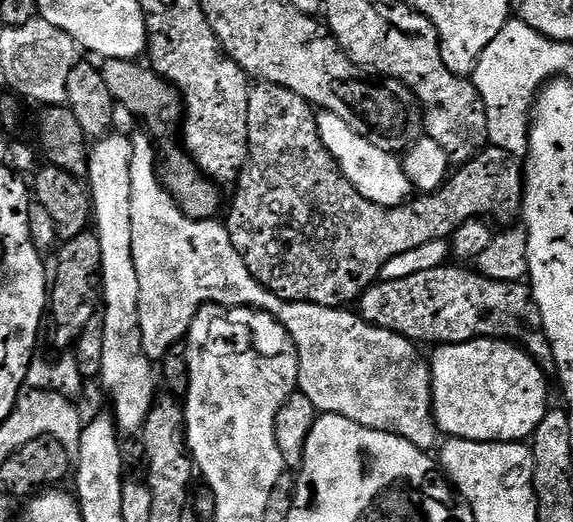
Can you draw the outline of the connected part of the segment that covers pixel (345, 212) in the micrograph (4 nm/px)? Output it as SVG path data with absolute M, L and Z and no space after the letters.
M266 81L254 84L247 99L247 129L249 161L235 182L237 194L233 197L227 220L229 238L243 263L247 263L247 271L255 275L263 288L285 301L302 301L332 309L352 306L352 301L354 304L380 278L381 268L395 259L395 255L423 247L423 243L452 238L460 225L476 217L492 219L498 226L509 227L523 213L523 165L505 150L482 149L434 193L388 209L363 199L363 195L359 195L359 191L355 191L353 184L342 175L337 160L327 151L319 135L314 106L295 95L295 91Z

